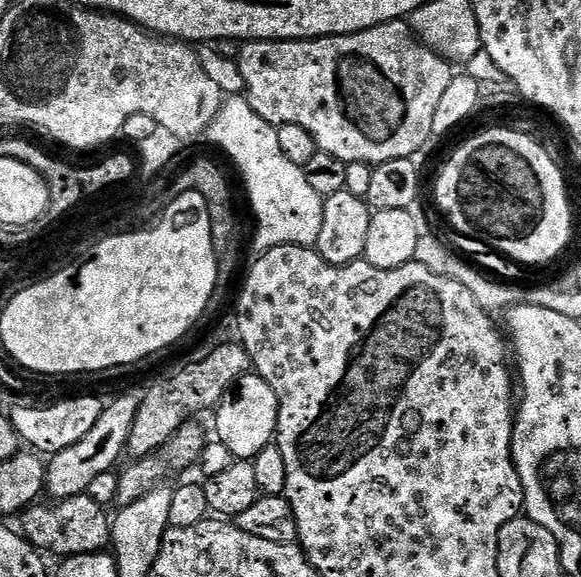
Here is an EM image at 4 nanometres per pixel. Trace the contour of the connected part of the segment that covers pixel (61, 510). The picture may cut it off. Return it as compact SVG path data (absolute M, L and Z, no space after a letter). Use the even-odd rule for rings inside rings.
M86 493L76 497L66 497L64 501L55 501L51 506L36 503L30 509L24 509L23 528L21 533L35 547L44 554L56 553L59 559L102 553L111 544L111 522L108 510L89 499Z

